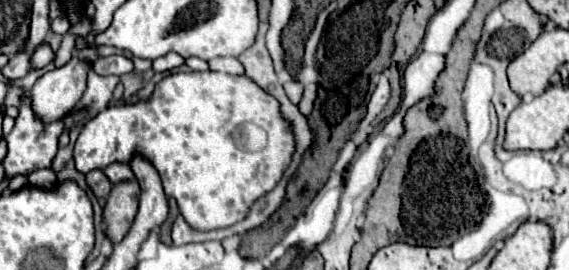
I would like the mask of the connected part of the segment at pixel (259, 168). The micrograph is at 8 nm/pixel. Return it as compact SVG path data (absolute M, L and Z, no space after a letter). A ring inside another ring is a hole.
M185 72L185 74L171 74L167 78L163 78L157 86L155 86L155 92L153 92L153 98L151 100L145 100L145 102L139 102L139 104L125 104L125 106L111 106L111 108L105 108L103 112L99 112L93 120L89 120L85 124L85 128L81 130L77 142L75 142L75 166L79 172L87 174L95 168L105 168L113 162L129 162L133 158L133 154L139 152L139 154L145 154L145 158L149 158L153 162L153 166L159 170L161 174L161 180L163 180L163 188L165 188L165 194L167 196L173 196L179 204L179 210L181 214L185 214L185 220L191 224L191 226L197 226L197 230L215 230L215 228L225 228L225 226L231 226L233 222L239 222L241 218L245 218L245 214L249 212L249 206L261 198L261 194L265 194L265 190L271 190L275 184L277 184L277 178L281 178L281 174L285 172L285 166L289 166L289 158L293 156L293 134L289 130L289 122L285 122L285 118L281 118L281 112L279 112L279 106L277 106L277 100L269 94L265 94L265 90L261 90L255 82L249 82L249 78L245 76L229 76L229 74L217 74L217 72Z

